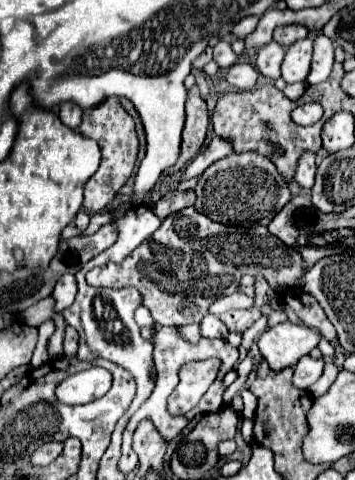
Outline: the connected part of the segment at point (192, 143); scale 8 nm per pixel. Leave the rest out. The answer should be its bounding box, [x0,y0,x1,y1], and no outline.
[171,86,209,172]

